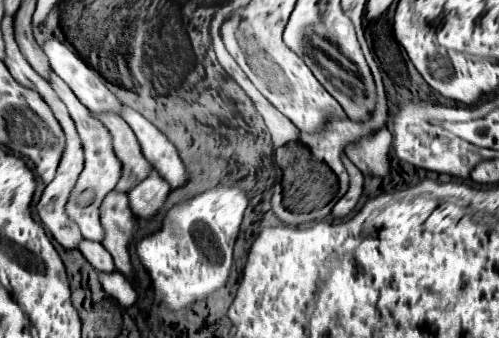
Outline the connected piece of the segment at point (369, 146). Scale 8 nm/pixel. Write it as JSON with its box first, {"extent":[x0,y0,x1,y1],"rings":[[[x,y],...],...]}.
{"extent":[346,128,392,176],"rings":[[[380,128],[374,134],[360,138],[358,142],[346,146],[346,156],[368,176],[386,176],[390,170],[388,152],[392,146],[392,134],[388,128]]]}

